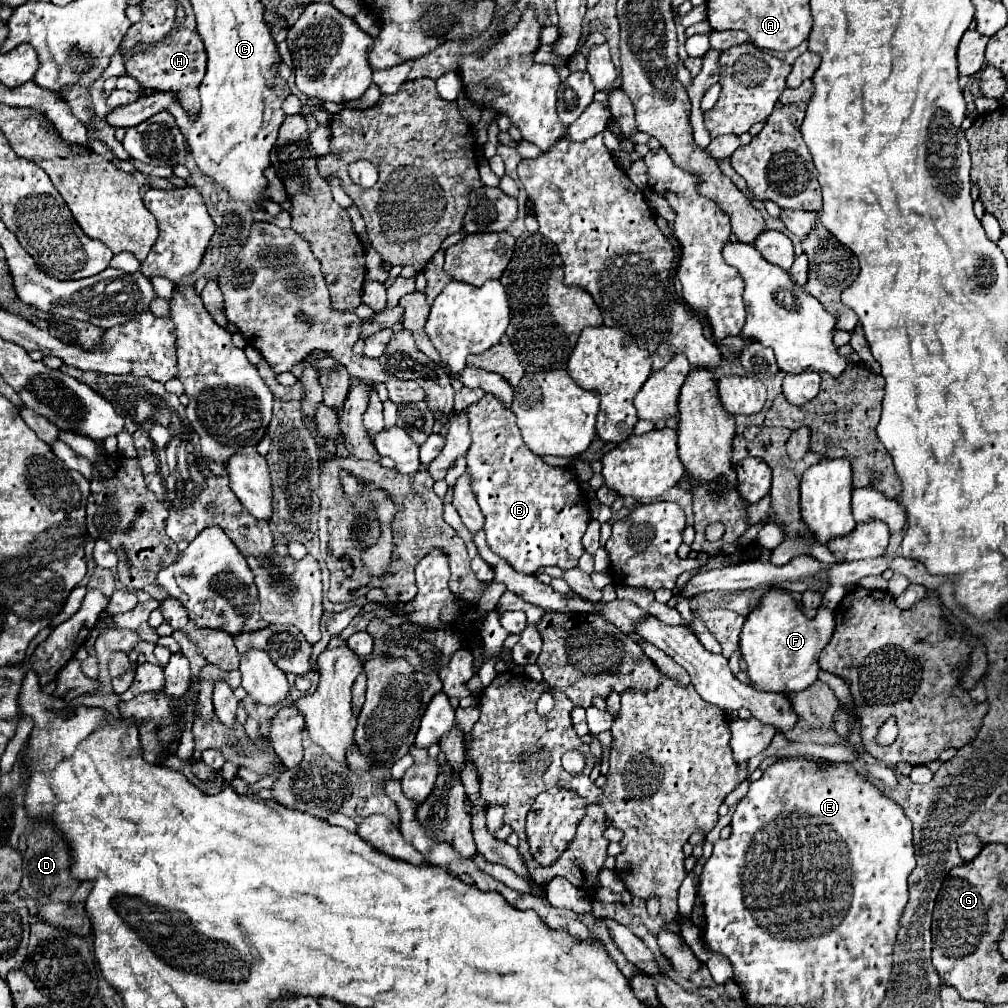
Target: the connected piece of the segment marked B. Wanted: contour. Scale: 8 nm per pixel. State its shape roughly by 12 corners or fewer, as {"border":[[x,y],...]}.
{"border":[[465,410],[489,548],[519,572],[577,566],[589,502],[529,452],[513,412]]}

